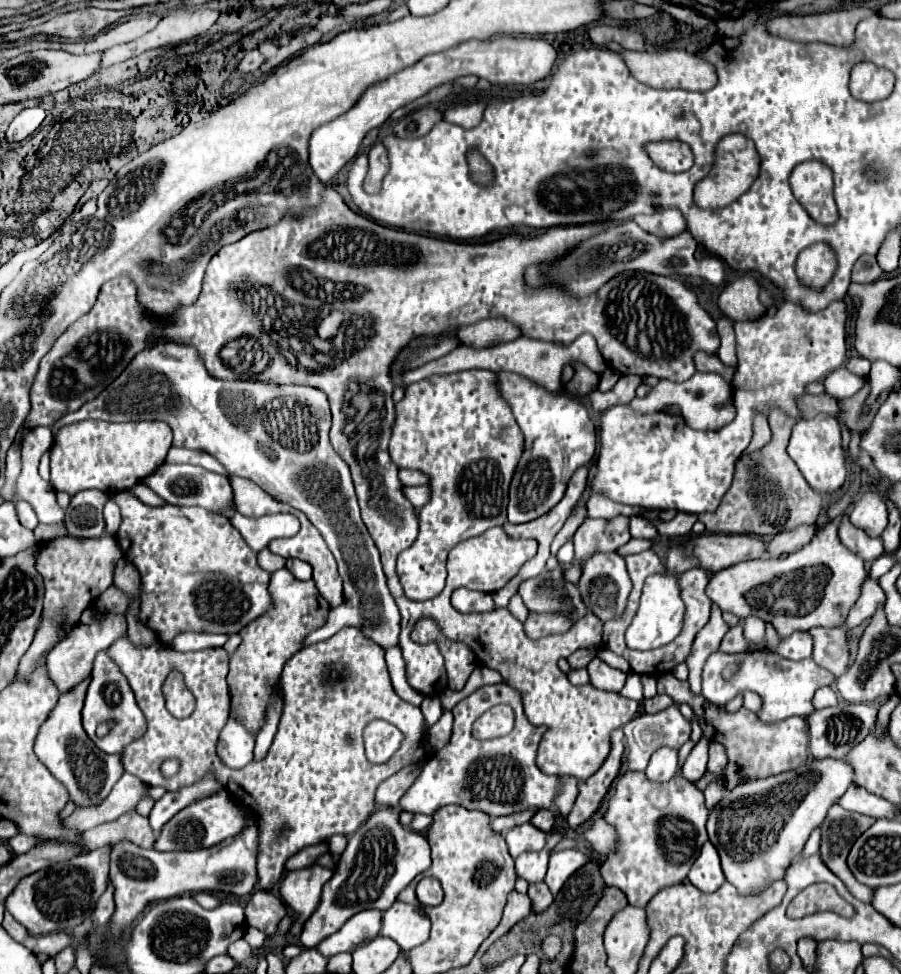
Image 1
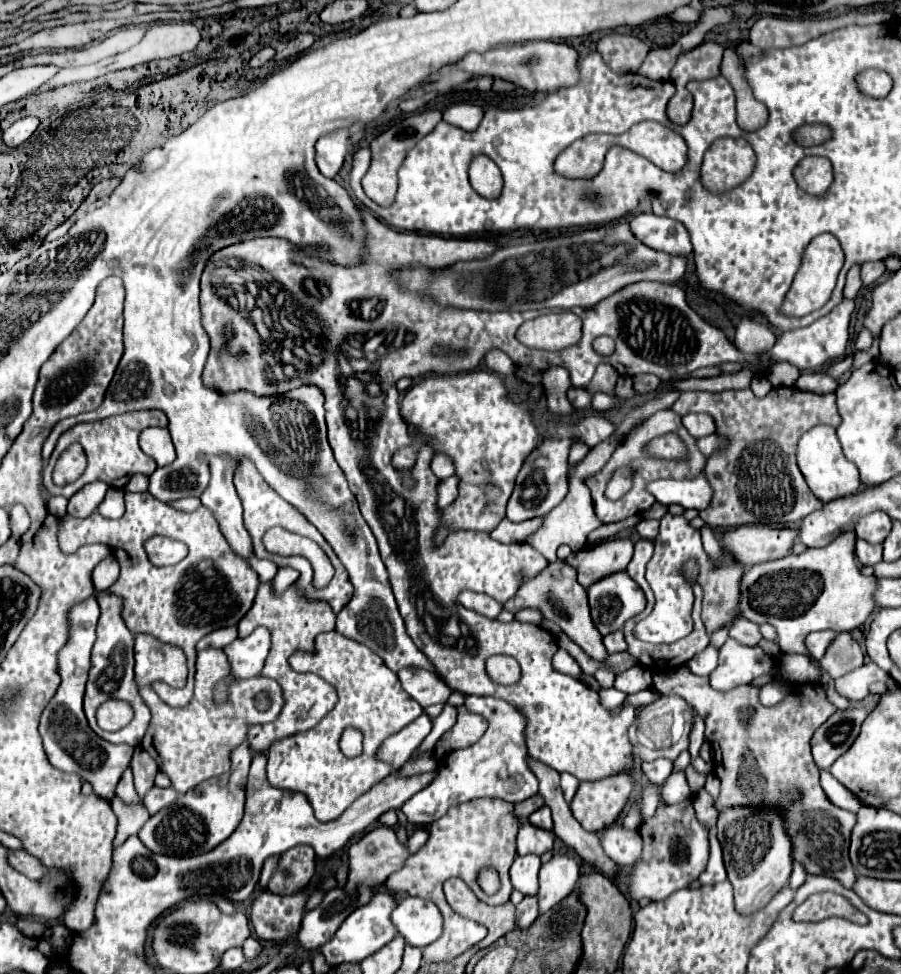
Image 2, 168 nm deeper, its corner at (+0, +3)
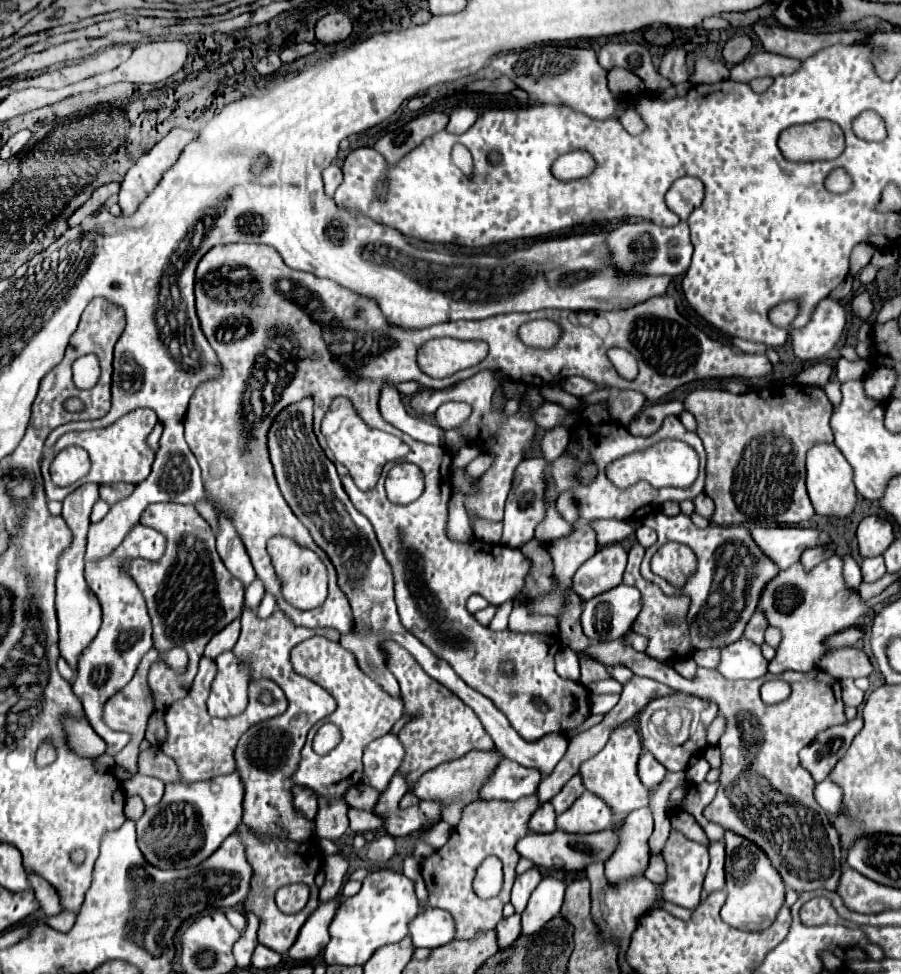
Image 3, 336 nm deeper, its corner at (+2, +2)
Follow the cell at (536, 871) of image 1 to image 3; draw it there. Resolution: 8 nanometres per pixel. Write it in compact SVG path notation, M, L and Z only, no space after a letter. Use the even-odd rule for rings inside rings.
M530 868L526 870L524 874L520 874L516 880L514 880L514 888L512 888L512 904L516 908L516 912L522 912L528 904L528 898L530 894L534 892L534 888L538 886L542 874L538 868Z

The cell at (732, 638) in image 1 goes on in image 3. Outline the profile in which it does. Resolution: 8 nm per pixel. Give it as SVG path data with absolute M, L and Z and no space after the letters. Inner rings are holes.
M756 610L752 614L746 630L744 630L744 638L752 640L754 644L762 644L764 642L764 630L766 630L766 626L768 626L768 622L766 622L764 614L760 610Z

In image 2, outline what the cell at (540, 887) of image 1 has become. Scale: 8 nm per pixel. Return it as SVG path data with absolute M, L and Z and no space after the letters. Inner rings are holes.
M524 897L518 905L516 905L516 927L518 929L526 929L530 923L534 923L534 919L538 917L538 897Z

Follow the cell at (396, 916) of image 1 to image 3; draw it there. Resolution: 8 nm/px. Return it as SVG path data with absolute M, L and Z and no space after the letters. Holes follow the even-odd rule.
M426 908L412 918L408 930L416 948L432 950L448 944L454 938L454 920L440 908Z

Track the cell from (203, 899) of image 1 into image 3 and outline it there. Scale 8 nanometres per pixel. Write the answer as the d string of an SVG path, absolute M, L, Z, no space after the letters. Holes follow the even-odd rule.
M230 908L226 911L226 917L230 921L230 923L240 932L244 930L246 927L247 921L245 914L240 912L235 908Z

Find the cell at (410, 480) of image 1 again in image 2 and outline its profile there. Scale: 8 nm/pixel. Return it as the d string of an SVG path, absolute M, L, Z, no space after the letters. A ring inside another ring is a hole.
M438 453L434 457L434 461L432 461L432 471L434 471L434 475L438 479L446 479L446 477L454 475L454 461L452 461L452 457L448 457L444 453Z

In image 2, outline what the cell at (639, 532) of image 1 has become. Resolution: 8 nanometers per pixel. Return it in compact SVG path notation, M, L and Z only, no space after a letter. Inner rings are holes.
M642 519L642 521L636 525L636 531L640 533L640 537L652 541L652 539L658 535L658 521L656 521L656 519Z

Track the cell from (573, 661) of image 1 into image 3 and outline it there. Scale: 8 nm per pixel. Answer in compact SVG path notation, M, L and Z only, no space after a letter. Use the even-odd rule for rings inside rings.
M606 666L610 678L618 680L620 684L626 684L632 678L632 670L628 670L626 666Z

